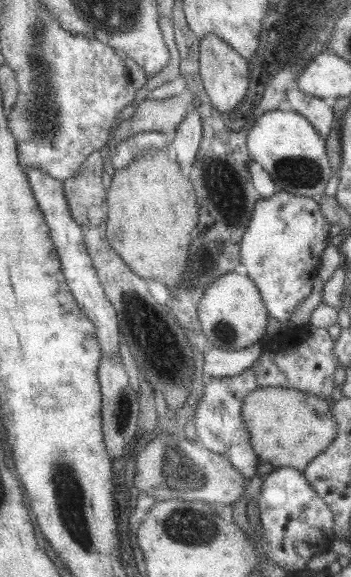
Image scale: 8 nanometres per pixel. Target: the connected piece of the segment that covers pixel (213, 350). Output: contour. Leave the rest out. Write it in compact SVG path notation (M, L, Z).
M264 343L241 350L226 351L219 347L210 347L203 357L206 378L236 377L249 370L261 358Z

